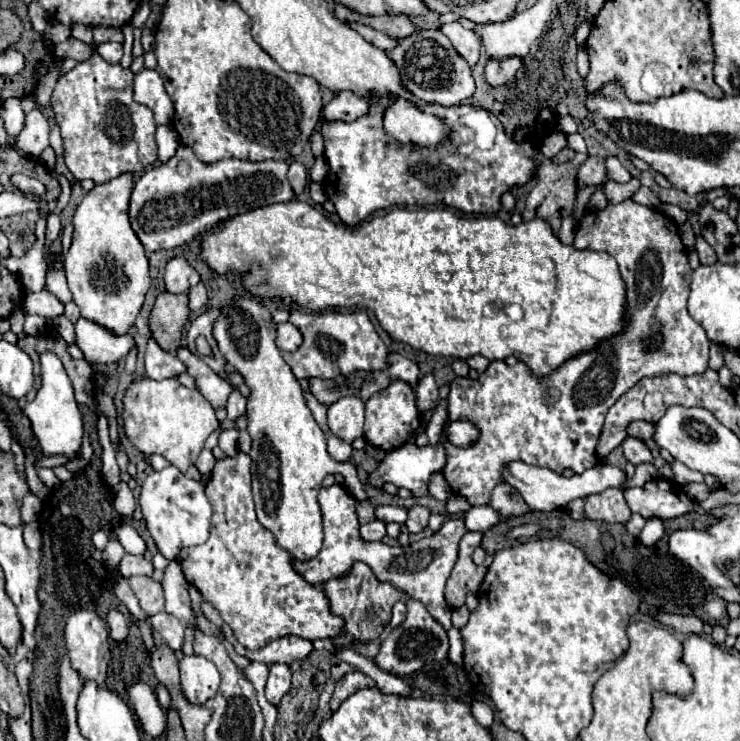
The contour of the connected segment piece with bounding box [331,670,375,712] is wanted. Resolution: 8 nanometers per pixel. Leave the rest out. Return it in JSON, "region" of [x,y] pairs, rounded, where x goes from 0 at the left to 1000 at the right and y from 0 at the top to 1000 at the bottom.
{"region":[[[480,904],[480,907],[466,910],[453,926],[453,934],[450,934],[450,942],[447,942],[447,958],[453,961],[466,942],[472,942],[474,937],[480,937],[488,928],[501,928],[501,926],[507,926],[507,918],[501,918],[501,912],[496,912],[491,907]]]}

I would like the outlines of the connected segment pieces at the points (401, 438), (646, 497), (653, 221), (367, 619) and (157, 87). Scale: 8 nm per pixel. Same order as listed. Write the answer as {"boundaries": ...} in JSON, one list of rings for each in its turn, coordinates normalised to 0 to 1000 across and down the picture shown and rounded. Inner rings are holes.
{"boundaries":[[[[534,513],[520,526],[507,529],[493,543],[493,586],[491,588],[501,602],[526,610],[526,607],[542,605],[553,594],[558,580],[566,575],[566,570],[569,570],[569,559],[561,551],[558,524],[545,513]]],[[[882,645],[882,648],[872,650],[869,656],[847,659],[845,675],[847,675],[853,691],[864,691],[869,699],[893,699],[893,702],[915,699],[915,696],[928,694],[928,680],[934,677],[920,656],[909,653],[907,648],[896,648],[896,645]]],[[[842,270],[836,275],[823,273],[815,283],[793,286],[782,302],[782,313],[777,316],[780,335],[815,337],[831,345],[839,372],[847,383],[847,437],[845,448],[815,462],[807,472],[782,478],[766,486],[758,497],[753,497],[739,510],[726,510],[707,489],[696,494],[685,494],[677,486],[661,491],[658,502],[653,502],[645,513],[618,510],[609,518],[607,529],[607,567],[634,564],[650,580],[650,594],[636,605],[615,605],[601,596],[604,607],[604,629],[599,642],[604,645],[609,661],[620,669],[628,669],[639,683],[658,680],[664,661],[677,653],[677,632],[685,623],[707,621],[712,626],[726,626],[745,632],[747,637],[761,637],[764,632],[777,640],[791,637],[807,626],[804,602],[809,596],[809,586],[815,580],[818,559],[831,545],[831,540],[845,532],[853,521],[858,521],[869,507],[893,507],[893,505],[920,505],[936,507],[950,505],[958,494],[958,456],[953,445],[931,426],[928,421],[928,399],[934,383],[934,359],[928,354],[928,337],[915,316],[915,305],[891,283],[874,281],[855,270]],[[896,445],[896,470],[888,475],[877,475],[880,451]]],[[[482,758],[469,780],[445,783],[445,785],[436,788],[436,794],[439,794],[439,802],[442,802],[445,812],[447,812],[450,829],[464,831],[464,837],[466,837],[466,853],[474,856],[485,866],[509,864],[512,856],[518,853],[518,848],[528,837],[528,821],[531,821],[531,815],[545,807],[542,796],[536,796],[534,791],[528,791],[523,785],[512,785],[504,777],[504,772],[499,769],[499,764],[491,761],[491,758]]],[[[193,92],[182,100],[182,135],[207,148],[212,167],[231,167],[236,154],[234,138],[228,138],[228,127],[212,94]]]]}

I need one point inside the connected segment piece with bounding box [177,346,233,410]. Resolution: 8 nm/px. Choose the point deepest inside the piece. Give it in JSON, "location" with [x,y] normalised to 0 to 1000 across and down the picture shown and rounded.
{"location":[292,526]}

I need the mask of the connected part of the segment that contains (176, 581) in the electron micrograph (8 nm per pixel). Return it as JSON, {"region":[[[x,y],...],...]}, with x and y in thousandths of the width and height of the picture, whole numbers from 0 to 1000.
{"region":[[[236,756],[223,767],[223,780],[220,780],[218,788],[220,788],[220,796],[223,796],[223,826],[242,834],[242,839],[247,845],[264,842],[255,799],[250,794],[253,783],[247,777],[245,764]]]}

